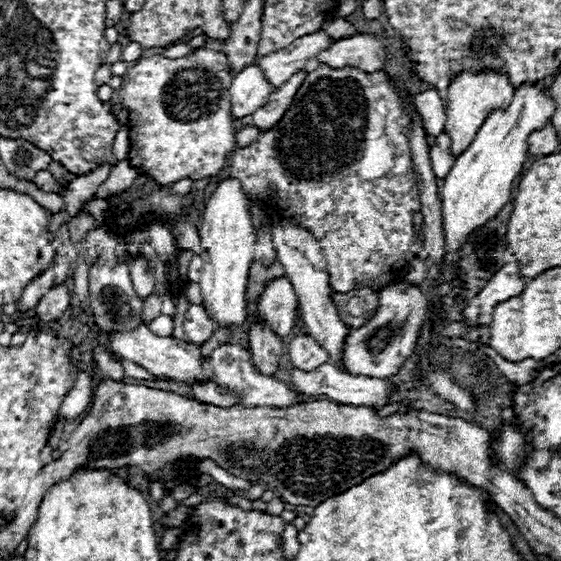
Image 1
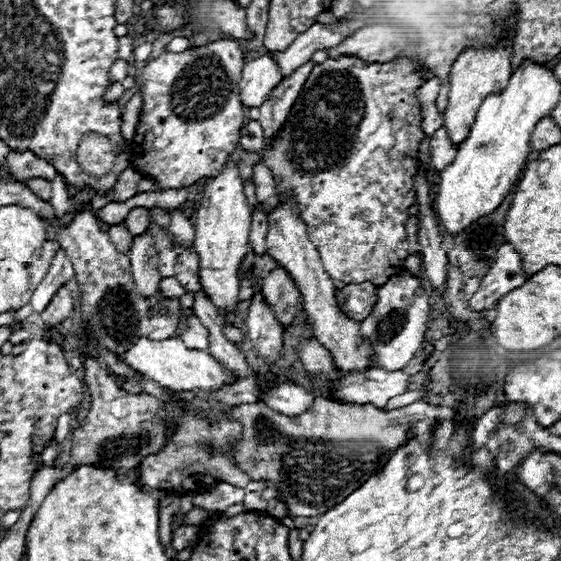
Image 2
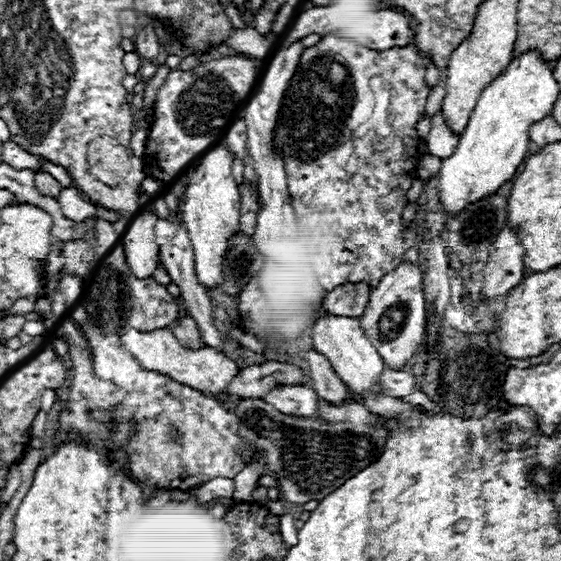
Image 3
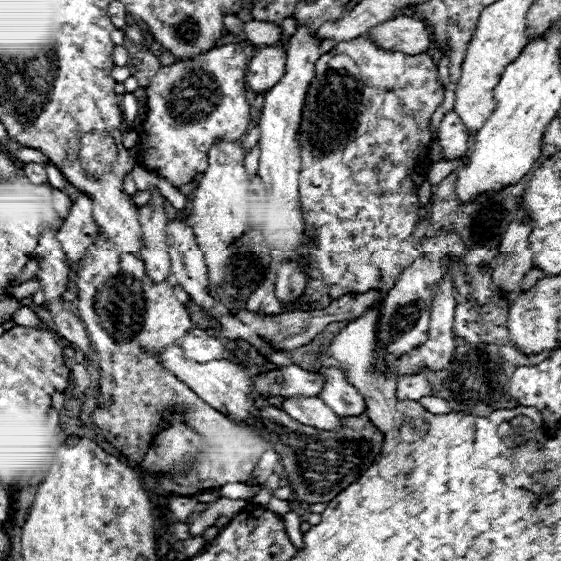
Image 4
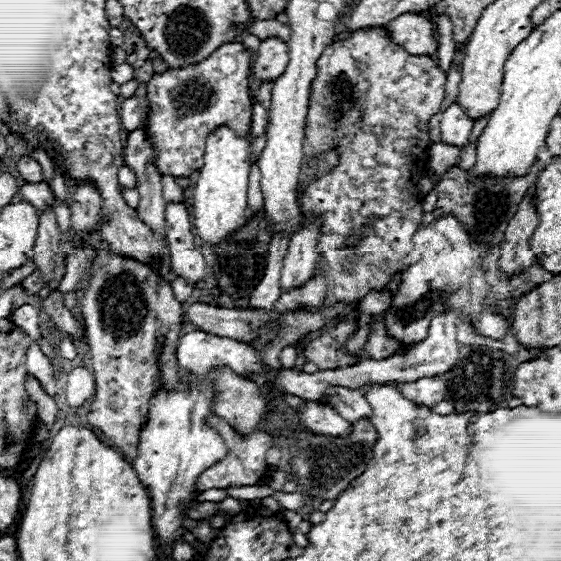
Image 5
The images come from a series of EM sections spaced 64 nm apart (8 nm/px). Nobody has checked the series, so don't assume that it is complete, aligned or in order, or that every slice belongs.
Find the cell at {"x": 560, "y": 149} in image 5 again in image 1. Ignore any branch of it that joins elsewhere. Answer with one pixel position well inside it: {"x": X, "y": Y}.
{"x": 546, "y": 142}

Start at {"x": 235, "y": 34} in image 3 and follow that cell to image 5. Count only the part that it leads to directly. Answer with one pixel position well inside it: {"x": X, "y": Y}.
{"x": 269, "y": 28}

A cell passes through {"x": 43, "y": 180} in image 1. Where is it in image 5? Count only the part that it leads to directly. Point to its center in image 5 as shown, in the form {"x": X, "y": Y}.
{"x": 29, "y": 169}

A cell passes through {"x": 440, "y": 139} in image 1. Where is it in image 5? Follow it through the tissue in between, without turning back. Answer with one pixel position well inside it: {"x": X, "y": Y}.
{"x": 457, "y": 127}

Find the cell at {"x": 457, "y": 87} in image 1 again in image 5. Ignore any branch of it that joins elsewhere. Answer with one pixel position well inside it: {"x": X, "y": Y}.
{"x": 503, "y": 26}

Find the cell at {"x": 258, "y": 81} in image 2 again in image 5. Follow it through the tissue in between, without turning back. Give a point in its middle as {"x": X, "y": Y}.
{"x": 271, "y": 61}

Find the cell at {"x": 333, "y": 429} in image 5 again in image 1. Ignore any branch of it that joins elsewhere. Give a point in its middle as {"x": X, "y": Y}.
{"x": 234, "y": 368}

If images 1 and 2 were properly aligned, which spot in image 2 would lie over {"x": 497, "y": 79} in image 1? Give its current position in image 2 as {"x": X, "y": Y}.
{"x": 494, "y": 70}

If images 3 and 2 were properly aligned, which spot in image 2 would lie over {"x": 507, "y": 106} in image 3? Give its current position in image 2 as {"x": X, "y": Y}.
{"x": 512, "y": 106}

